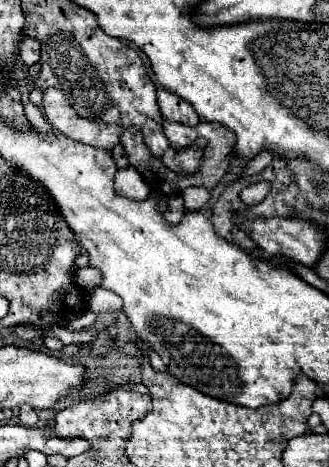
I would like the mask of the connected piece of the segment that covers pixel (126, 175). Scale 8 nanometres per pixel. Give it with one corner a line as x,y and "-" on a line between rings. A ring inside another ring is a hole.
123,168
115,174
115,192
131,200
145,200
149,196
149,186
143,182
135,168

